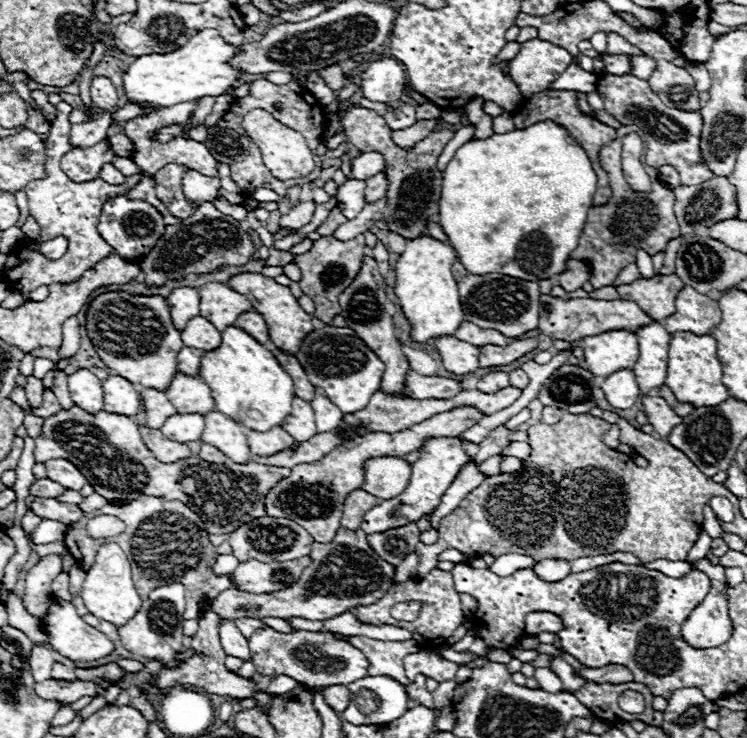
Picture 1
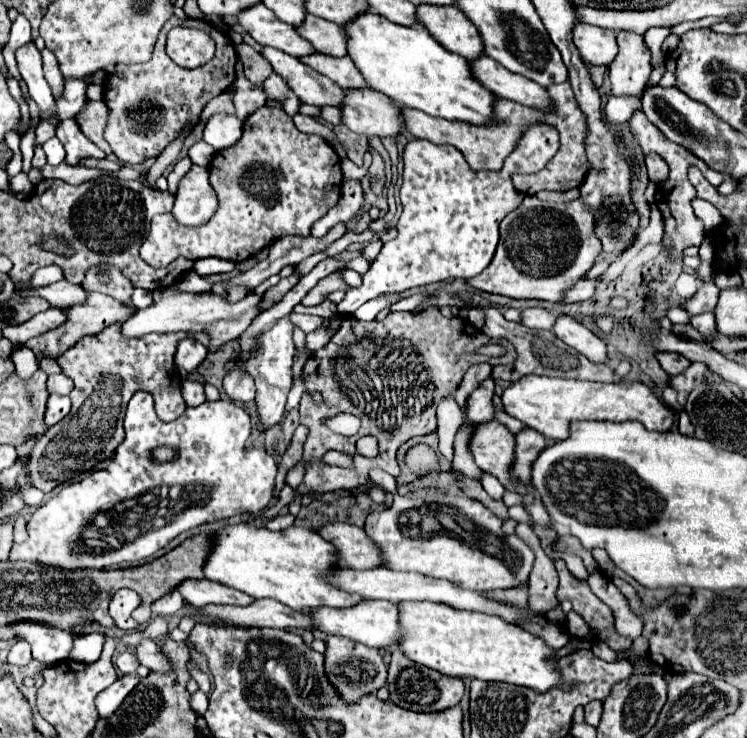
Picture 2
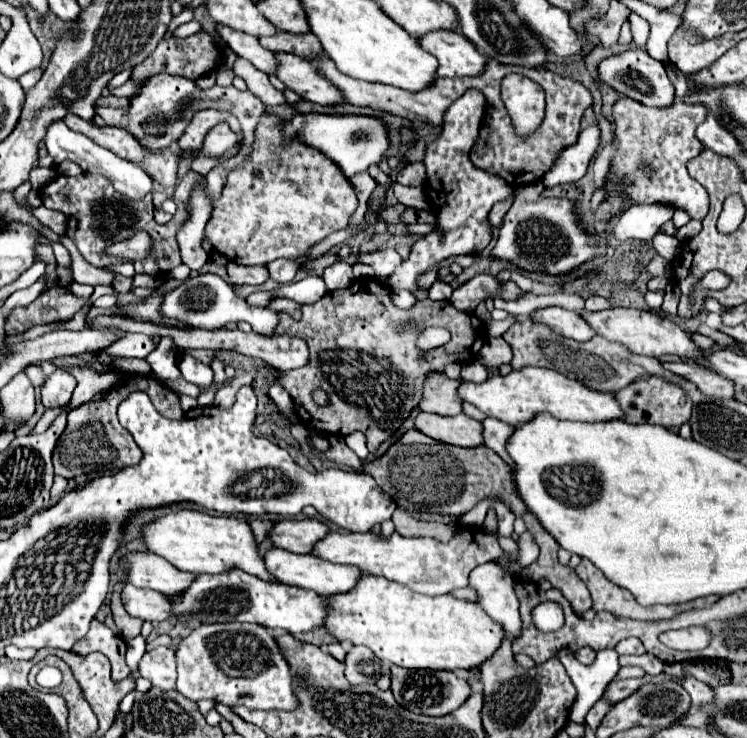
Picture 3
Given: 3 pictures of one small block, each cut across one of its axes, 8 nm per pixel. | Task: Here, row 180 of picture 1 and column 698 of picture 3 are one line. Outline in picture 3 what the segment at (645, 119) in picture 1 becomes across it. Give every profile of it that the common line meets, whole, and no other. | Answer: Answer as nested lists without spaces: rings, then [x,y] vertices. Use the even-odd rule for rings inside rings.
[[[684,674],[684,682],[682,682],[682,688],[692,696],[692,704],[694,706],[702,706],[702,704],[708,704],[712,700],[712,688],[704,682],[698,682],[694,676],[688,676]]]

